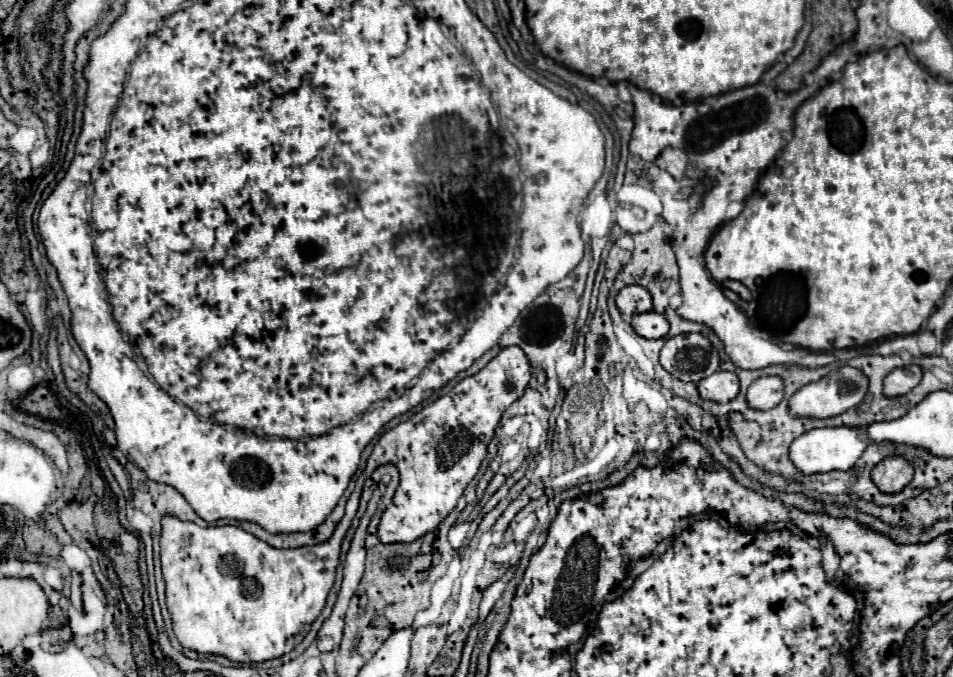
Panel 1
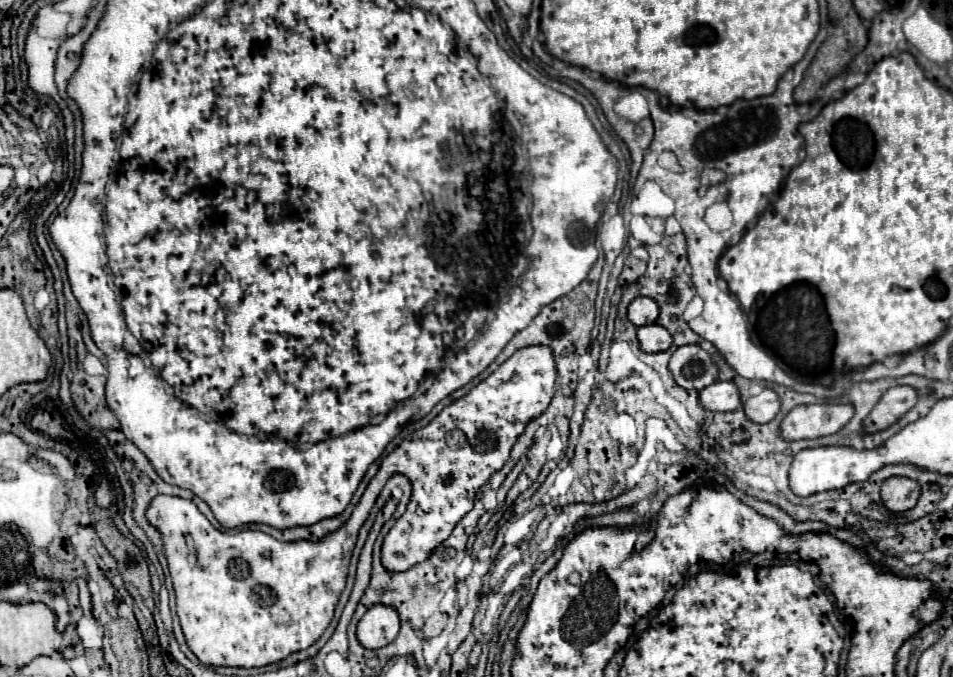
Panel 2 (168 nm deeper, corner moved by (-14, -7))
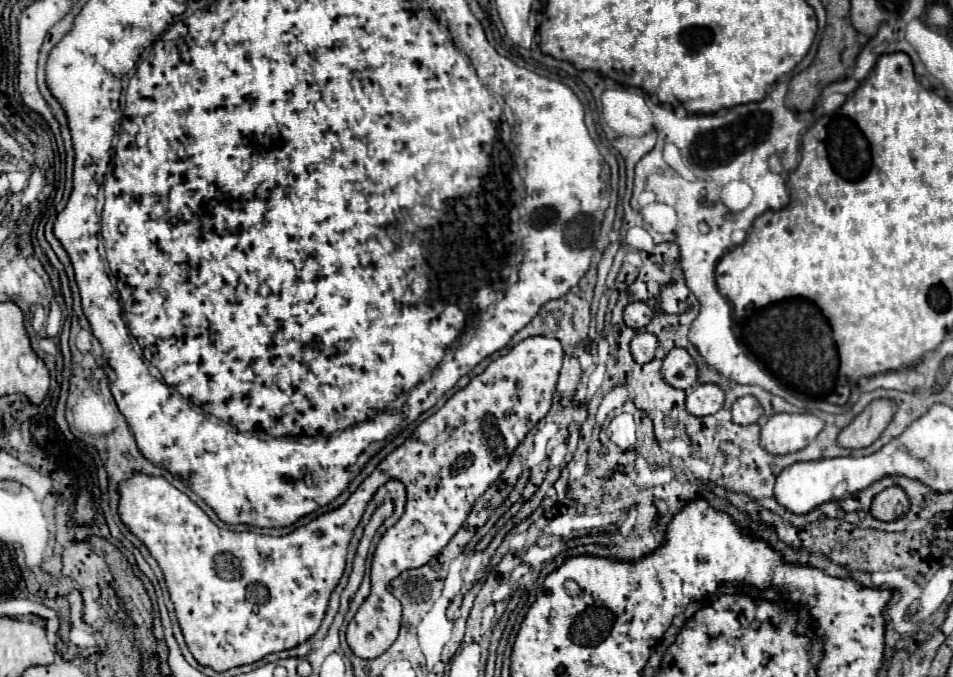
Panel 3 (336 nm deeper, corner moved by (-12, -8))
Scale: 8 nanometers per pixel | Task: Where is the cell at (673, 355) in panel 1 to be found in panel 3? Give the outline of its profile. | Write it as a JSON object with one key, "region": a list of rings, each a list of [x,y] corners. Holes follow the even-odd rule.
{"region":[[[672,349],[662,363],[662,379],[676,389],[696,387],[696,363],[686,349]]]}

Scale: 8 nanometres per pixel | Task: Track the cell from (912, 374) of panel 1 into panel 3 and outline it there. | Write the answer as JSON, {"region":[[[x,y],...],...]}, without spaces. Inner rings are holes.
{"region":[[[872,401],[840,435],[838,445],[848,449],[864,449],[872,445],[892,419],[892,401]]]}

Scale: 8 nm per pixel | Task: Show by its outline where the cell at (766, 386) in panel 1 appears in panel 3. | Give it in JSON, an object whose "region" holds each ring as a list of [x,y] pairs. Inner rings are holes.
{"region":[[[752,395],[740,397],[732,405],[732,421],[736,421],[738,425],[750,425],[756,423],[758,419],[762,419],[762,409]]]}

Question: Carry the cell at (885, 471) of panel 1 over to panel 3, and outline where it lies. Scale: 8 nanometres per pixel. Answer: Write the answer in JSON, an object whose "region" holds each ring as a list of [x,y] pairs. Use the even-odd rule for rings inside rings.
{"region":[[[894,485],[892,489],[884,489],[874,497],[870,513],[880,521],[896,521],[904,517],[908,509],[910,509],[908,495]]]}

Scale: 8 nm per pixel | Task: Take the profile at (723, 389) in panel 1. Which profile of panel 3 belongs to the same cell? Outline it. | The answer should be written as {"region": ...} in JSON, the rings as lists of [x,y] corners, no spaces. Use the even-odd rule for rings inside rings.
{"region":[[[696,385],[690,395],[686,395],[686,409],[694,417],[706,417],[720,411],[724,405],[724,391],[718,385]]]}

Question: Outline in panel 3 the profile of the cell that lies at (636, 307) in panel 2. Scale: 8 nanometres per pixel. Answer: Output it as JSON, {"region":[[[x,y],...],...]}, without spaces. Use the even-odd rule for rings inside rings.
{"region":[[[640,301],[638,303],[628,303],[626,309],[624,309],[624,323],[630,329],[638,331],[638,329],[642,329],[642,327],[646,327],[650,323],[652,315],[654,313],[646,303],[640,303]]]}

